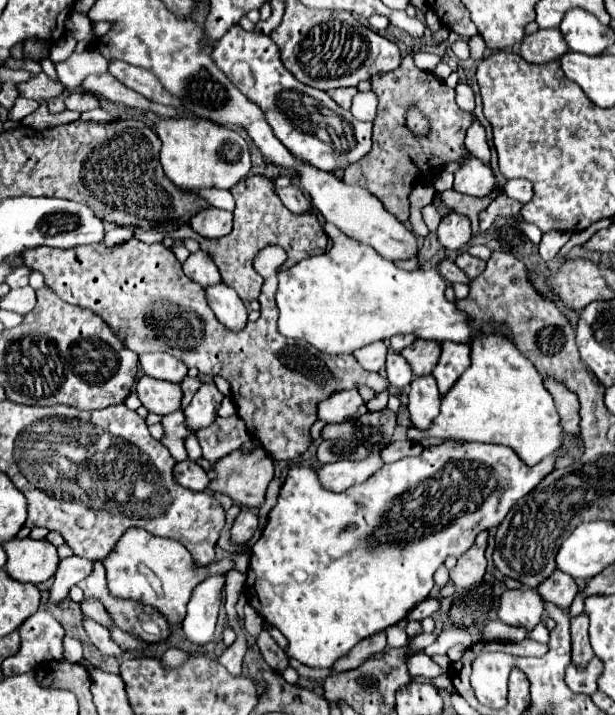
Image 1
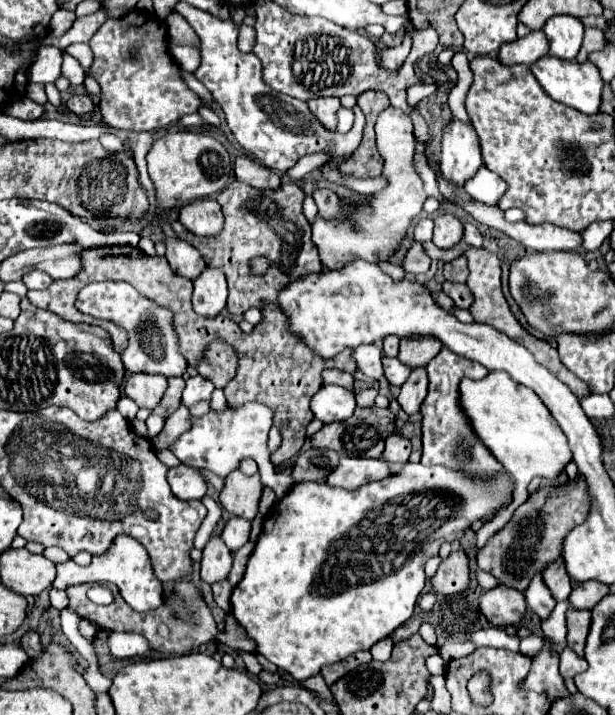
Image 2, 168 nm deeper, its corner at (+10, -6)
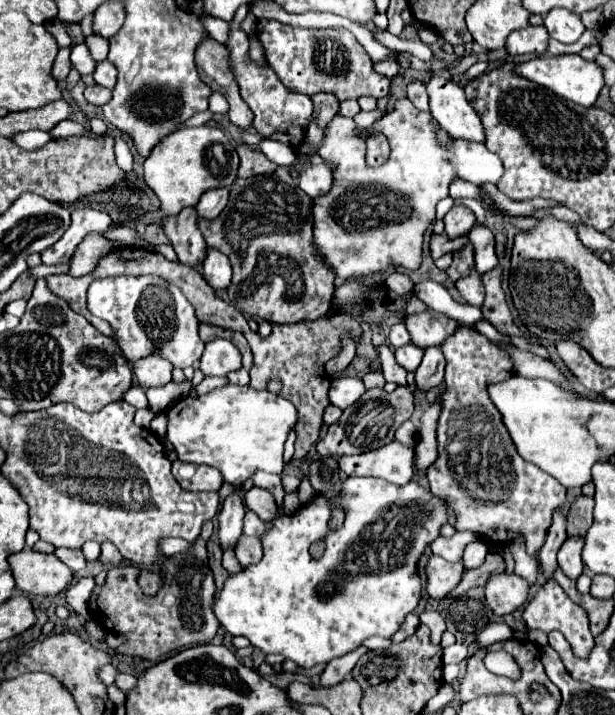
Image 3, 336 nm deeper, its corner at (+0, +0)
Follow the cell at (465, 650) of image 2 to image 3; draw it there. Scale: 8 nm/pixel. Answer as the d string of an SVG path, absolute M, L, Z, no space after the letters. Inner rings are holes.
M491 623L479 637L479 645L481 649L497 643L497 641L507 641L507 639L513 639L513 629L507 625L507 623Z

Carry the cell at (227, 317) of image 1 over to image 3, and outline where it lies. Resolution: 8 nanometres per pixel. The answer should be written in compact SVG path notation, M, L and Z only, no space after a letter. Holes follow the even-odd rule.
M207 247L205 259L203 259L203 277L213 289L223 291L227 283L231 283L231 265L227 255Z

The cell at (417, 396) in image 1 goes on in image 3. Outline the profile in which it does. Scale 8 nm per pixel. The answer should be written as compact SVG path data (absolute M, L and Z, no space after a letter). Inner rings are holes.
M427 347L421 365L415 371L415 381L421 391L429 391L443 383L445 371L445 357L441 347Z

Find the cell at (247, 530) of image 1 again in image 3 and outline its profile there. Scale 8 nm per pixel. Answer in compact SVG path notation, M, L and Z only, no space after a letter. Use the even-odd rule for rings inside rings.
M247 511L245 519L243 519L243 535L261 537L263 533L265 533L265 523L253 511Z

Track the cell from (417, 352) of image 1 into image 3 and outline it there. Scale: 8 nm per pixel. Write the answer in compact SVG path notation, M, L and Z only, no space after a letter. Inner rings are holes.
M437 311L413 313L413 315L407 315L405 319L407 319L405 327L411 335L411 341L421 349L441 345L443 339L451 335L451 331L455 331L455 327L459 325L455 319L449 319L447 315Z

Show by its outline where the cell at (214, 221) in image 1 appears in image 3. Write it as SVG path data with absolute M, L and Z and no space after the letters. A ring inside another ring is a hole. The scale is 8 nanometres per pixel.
M211 189L211 191L205 191L197 203L197 213L205 219L215 219L227 205L227 199L229 199L229 189Z

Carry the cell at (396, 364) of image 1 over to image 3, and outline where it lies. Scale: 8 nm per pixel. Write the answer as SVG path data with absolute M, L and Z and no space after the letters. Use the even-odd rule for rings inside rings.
M407 343L405 347L399 347L395 351L395 359L401 367L405 367L407 371L415 371L423 359L423 349L419 349L413 343Z

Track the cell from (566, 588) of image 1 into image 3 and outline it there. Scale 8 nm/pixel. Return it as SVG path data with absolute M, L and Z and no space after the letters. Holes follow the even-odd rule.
M567 537L565 543L561 545L559 553L557 553L559 567L571 579L577 579L581 575L581 571L583 571L583 561L581 561L583 545L585 545L583 537Z

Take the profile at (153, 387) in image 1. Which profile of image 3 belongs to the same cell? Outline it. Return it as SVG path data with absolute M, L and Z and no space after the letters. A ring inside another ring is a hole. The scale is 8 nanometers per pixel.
M147 355L145 359L139 359L133 363L133 373L141 387L161 387L171 381L171 363L163 359L161 355Z

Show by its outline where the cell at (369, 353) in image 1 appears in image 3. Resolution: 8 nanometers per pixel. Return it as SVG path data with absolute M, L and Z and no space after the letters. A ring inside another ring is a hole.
M385 345L385 347L379 347L379 357L381 357L381 367L383 367L383 375L387 381L393 381L397 385L407 385L407 371L403 367L397 365L395 361L395 355L393 351Z

